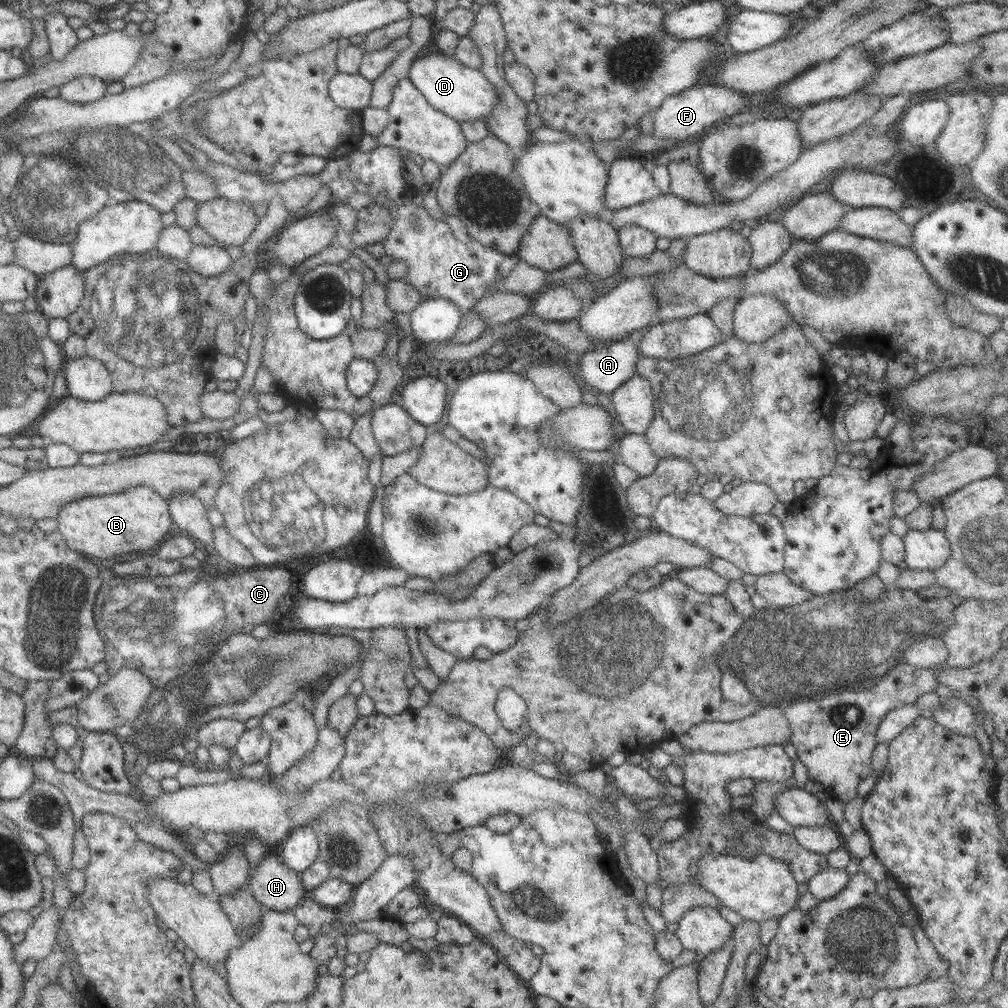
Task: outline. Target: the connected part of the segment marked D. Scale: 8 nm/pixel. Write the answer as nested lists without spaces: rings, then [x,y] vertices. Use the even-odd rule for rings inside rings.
[[[438,52],[424,54],[411,63],[407,77],[430,106],[459,123],[485,120],[497,104],[497,91],[488,78],[479,69],[463,66],[452,56],[447,58]]]

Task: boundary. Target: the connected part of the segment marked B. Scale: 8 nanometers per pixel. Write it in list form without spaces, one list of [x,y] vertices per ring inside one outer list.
[[[142,484],[118,493],[78,498],[64,504],[54,519],[57,520],[56,530],[67,548],[95,558],[111,558],[127,552],[153,552],[163,542],[172,524],[167,501]]]

